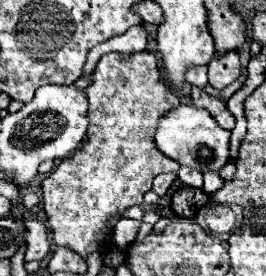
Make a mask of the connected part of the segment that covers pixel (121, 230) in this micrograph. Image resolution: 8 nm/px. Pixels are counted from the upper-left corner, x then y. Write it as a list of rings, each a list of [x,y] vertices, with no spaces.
[[[120,219],[112,231],[114,235],[114,241],[120,249],[126,249],[138,235],[138,229],[140,229],[140,223],[138,219]]]

